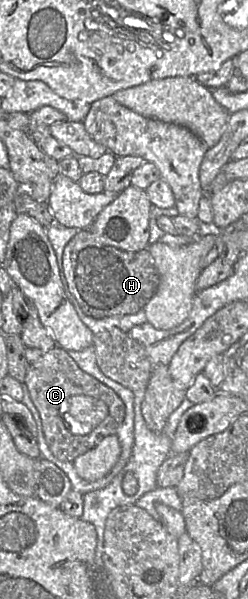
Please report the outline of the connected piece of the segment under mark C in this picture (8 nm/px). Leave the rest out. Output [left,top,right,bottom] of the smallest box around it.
[24,347,126,462]

